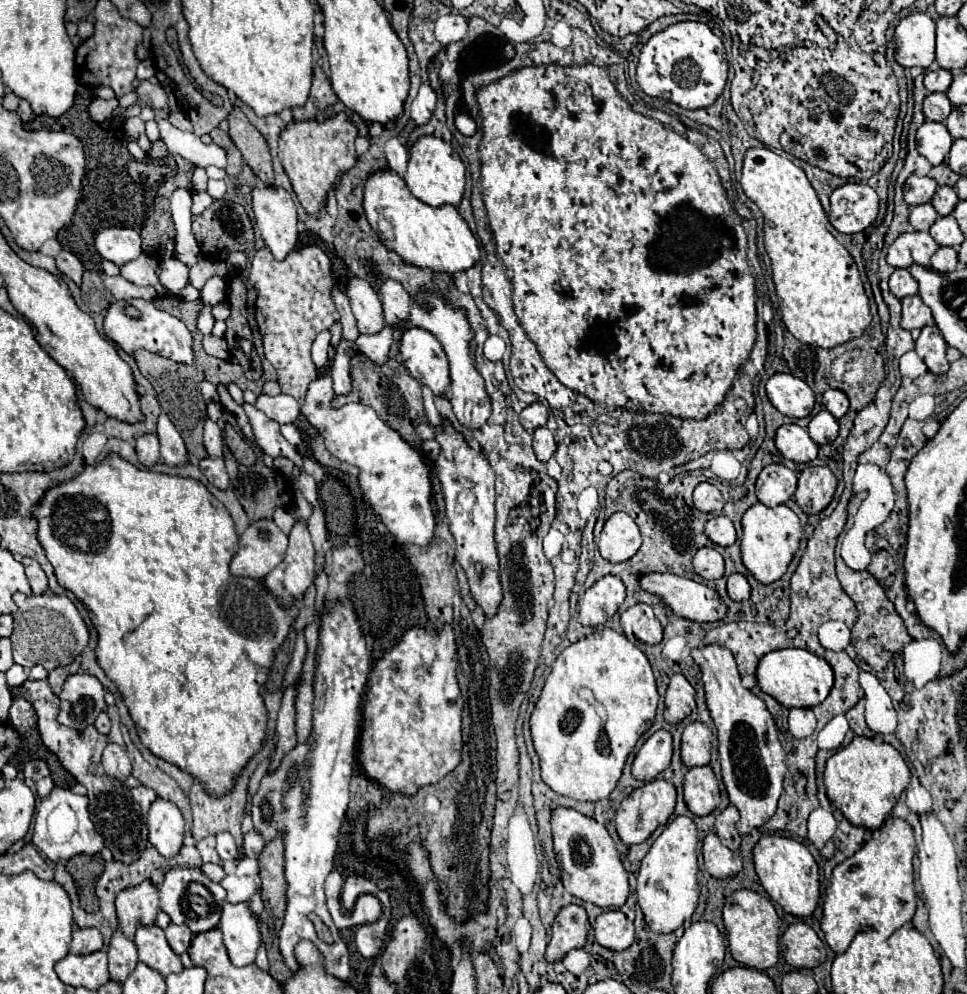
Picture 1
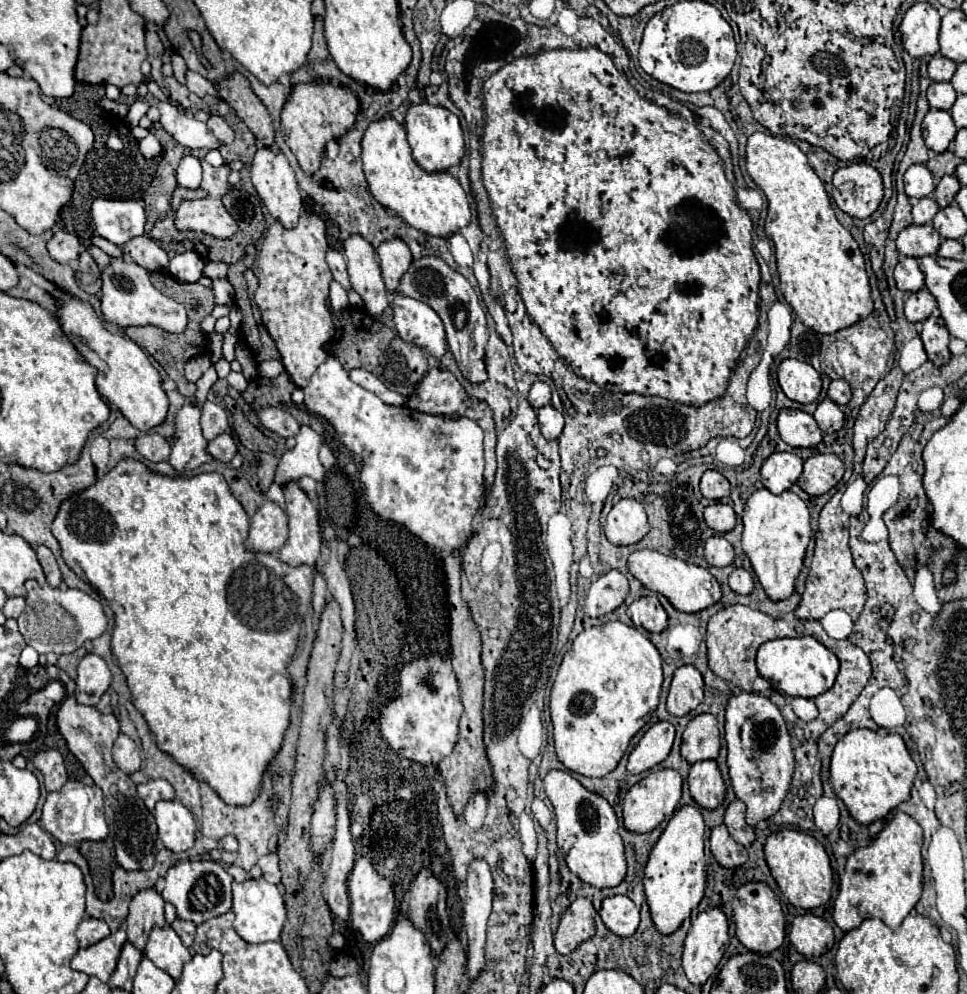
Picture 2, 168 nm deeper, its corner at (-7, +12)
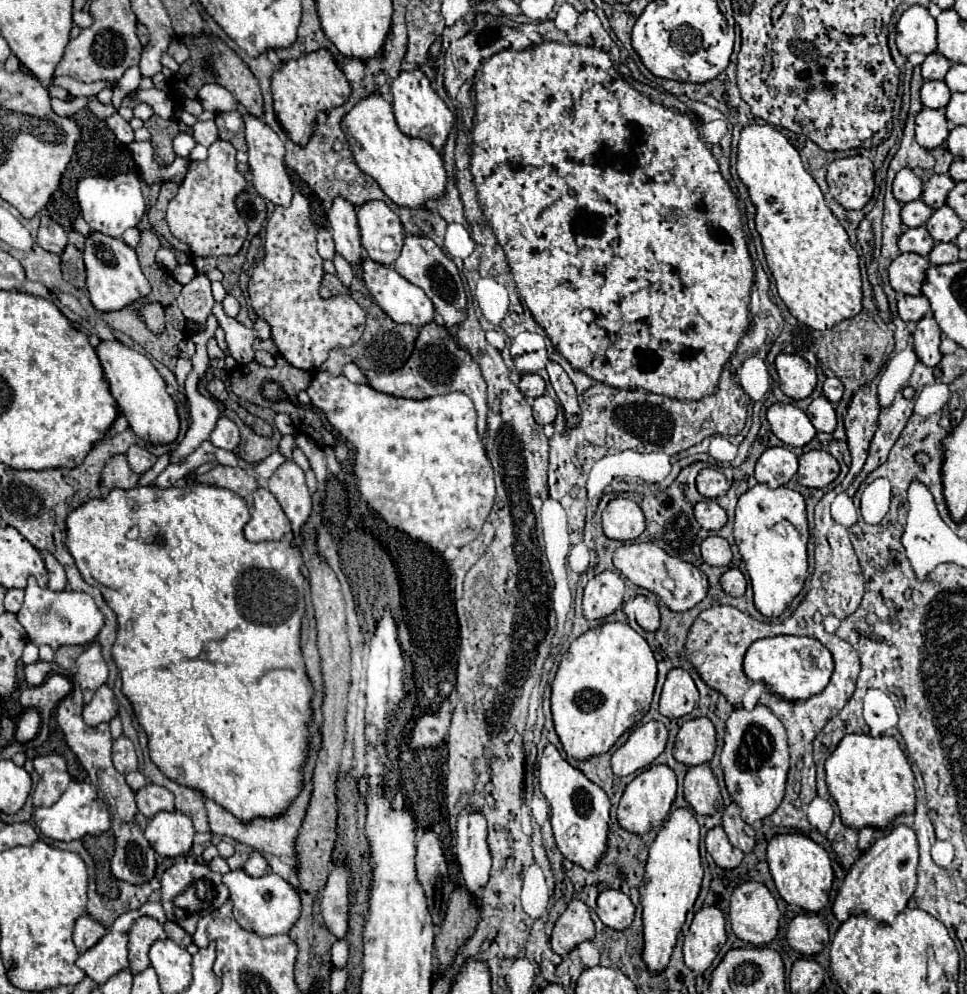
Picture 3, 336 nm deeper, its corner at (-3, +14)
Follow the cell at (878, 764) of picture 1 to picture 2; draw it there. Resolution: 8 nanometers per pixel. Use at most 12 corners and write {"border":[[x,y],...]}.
{"border":[[900,734],[842,736],[830,786],[858,824],[910,798]]}

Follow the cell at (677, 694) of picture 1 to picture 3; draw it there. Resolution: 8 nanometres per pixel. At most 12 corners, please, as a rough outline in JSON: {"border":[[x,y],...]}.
{"border":[[682,668],[670,670],[660,714],[682,718],[694,710],[698,688]]}

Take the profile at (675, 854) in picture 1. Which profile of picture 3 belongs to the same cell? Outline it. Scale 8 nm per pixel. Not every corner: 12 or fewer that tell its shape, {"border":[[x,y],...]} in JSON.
{"border":[[674,810],[640,886],[652,976],[672,956],[702,884],[698,822]]}

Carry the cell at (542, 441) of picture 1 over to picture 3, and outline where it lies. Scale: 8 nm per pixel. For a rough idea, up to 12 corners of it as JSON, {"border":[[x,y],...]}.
{"border":[[546,394],[534,400],[534,420],[540,426],[556,418],[556,402]]}

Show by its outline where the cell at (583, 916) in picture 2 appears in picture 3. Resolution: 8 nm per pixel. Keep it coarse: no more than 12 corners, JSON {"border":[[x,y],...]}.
{"border":[[572,900],[556,920],[550,946],[566,956],[594,938],[594,922],[582,900]]}

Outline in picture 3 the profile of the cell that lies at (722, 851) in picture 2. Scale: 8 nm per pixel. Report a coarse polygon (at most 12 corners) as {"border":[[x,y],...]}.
{"border":[[722,826],[706,834],[706,850],[720,868],[736,868],[744,852],[728,842]]}

